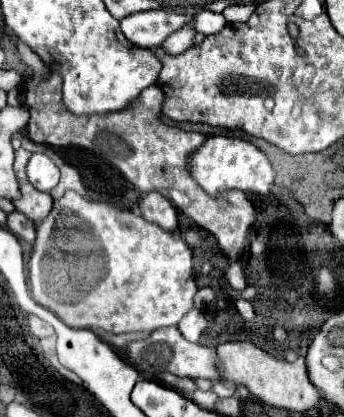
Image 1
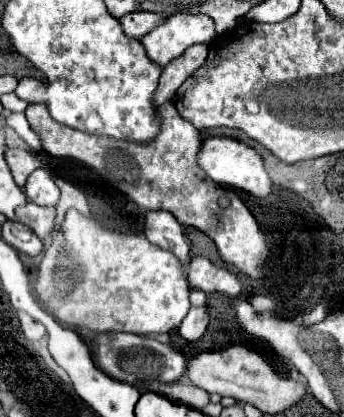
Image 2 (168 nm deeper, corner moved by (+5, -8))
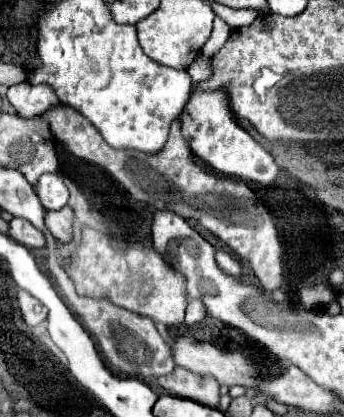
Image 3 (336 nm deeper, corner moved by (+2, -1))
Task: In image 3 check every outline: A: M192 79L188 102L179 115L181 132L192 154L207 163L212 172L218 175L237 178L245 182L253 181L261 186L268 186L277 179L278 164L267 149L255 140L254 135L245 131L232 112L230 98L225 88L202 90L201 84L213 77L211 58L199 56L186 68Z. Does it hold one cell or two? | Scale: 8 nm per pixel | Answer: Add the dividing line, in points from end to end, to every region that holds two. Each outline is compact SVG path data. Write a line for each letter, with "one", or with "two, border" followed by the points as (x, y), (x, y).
A: one

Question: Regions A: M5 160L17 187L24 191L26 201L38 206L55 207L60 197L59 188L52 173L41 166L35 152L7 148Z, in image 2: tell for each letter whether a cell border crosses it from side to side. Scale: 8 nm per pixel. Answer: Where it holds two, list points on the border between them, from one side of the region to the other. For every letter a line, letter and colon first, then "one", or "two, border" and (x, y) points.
A: two, border (40, 166), (26, 178), (23, 189)

